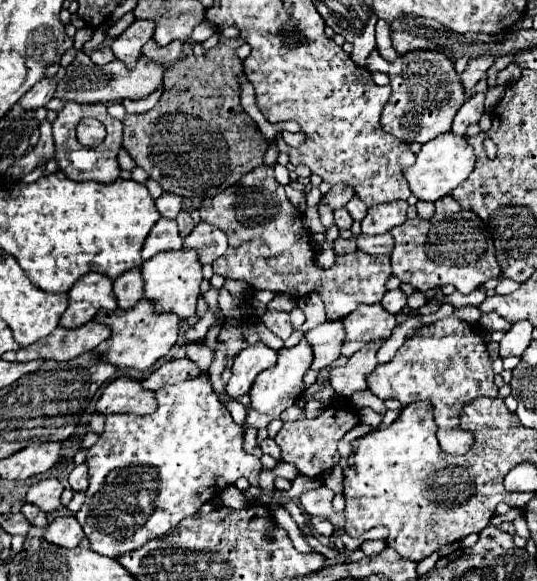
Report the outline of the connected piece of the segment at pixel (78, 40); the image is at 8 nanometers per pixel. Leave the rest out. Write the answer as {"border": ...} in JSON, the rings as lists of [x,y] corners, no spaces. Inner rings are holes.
{"border":[[[85,27],[85,28],[77,30],[74,37],[73,48],[75,48],[77,51],[80,51],[83,48],[84,44],[89,39],[91,39],[93,32],[94,30],[91,27]]]}

